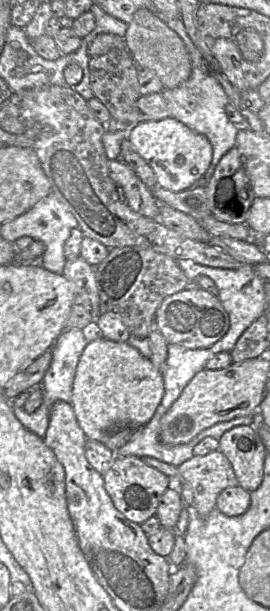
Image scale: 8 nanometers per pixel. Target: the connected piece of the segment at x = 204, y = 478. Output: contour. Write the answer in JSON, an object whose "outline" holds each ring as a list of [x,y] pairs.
{"outline":[[[220,449],[204,456],[193,456],[179,466],[161,462],[153,457],[142,457],[140,459],[147,465],[169,476],[172,480],[180,480],[181,483],[189,484],[194,497],[192,506],[203,517],[207,516],[216,507],[217,497],[222,490],[238,485],[232,465]]]}

